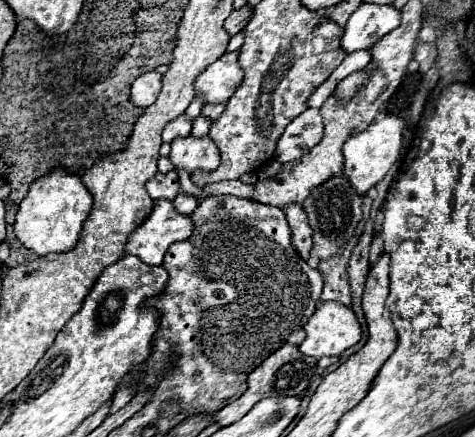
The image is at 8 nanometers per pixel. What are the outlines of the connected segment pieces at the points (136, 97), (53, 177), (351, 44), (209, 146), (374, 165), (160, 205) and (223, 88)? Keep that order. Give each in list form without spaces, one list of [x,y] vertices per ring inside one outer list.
[[[148,71],[134,81],[130,101],[136,103],[136,107],[148,107],[158,97],[160,87],[162,87],[162,75],[156,71]]]
[[[56,169],[30,185],[30,191],[18,205],[14,233],[18,241],[36,255],[66,253],[76,245],[82,225],[90,215],[90,209],[92,195],[82,185],[80,177],[68,175],[64,169]]]
[[[362,3],[348,19],[340,47],[346,55],[360,49],[372,49],[372,45],[378,39],[382,39],[382,35],[396,29],[398,25],[400,25],[400,11],[394,9],[392,5],[380,7],[374,3],[370,5]]]
[[[206,135],[206,137],[178,137],[172,141],[172,151],[170,159],[176,165],[176,171],[186,169],[186,171],[212,171],[220,163],[220,151],[216,143]]]
[[[386,115],[380,121],[374,121],[366,131],[360,135],[352,135],[352,139],[346,141],[344,145],[344,177],[354,185],[354,191],[364,195],[370,187],[374,187],[388,169],[396,163],[402,147],[402,129],[404,129],[404,119],[400,115]]]
[[[156,199],[152,215],[130,235],[126,255],[136,255],[148,265],[162,265],[168,247],[176,241],[186,241],[194,231],[190,215],[176,211],[174,201]]]
[[[238,51],[224,53],[196,79],[196,95],[200,95],[204,103],[228,101],[230,95],[234,95],[238,89],[238,83],[242,83]]]

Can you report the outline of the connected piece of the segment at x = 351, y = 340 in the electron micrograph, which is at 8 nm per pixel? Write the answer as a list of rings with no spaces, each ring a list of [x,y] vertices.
[[[320,303],[312,319],[304,325],[306,339],[300,351],[320,359],[326,355],[342,355],[362,339],[362,327],[354,311],[342,303]]]

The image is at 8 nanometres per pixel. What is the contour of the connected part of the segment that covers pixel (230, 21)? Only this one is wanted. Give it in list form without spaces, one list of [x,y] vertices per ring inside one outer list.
[[[244,5],[242,9],[232,11],[232,13],[230,13],[230,17],[228,17],[228,19],[226,19],[226,23],[224,23],[226,33],[232,37],[232,35],[236,35],[238,31],[242,31],[242,29],[246,27],[246,23],[248,23],[250,15],[252,15],[252,7],[248,7],[248,5]]]

